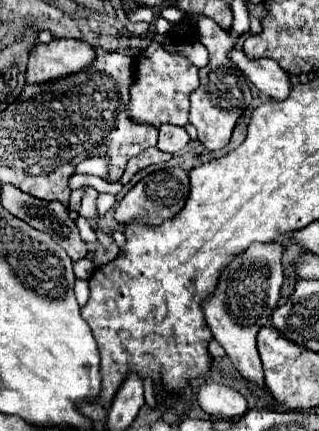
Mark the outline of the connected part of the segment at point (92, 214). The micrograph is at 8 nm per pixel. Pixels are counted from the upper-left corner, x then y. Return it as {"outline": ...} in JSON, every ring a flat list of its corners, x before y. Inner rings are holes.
{"outline":[[85,187,83,205,81,205,81,211,79,211,81,217,85,217,85,219,97,219,99,217,99,213,97,213,97,197,99,197,99,193,93,187]]}

